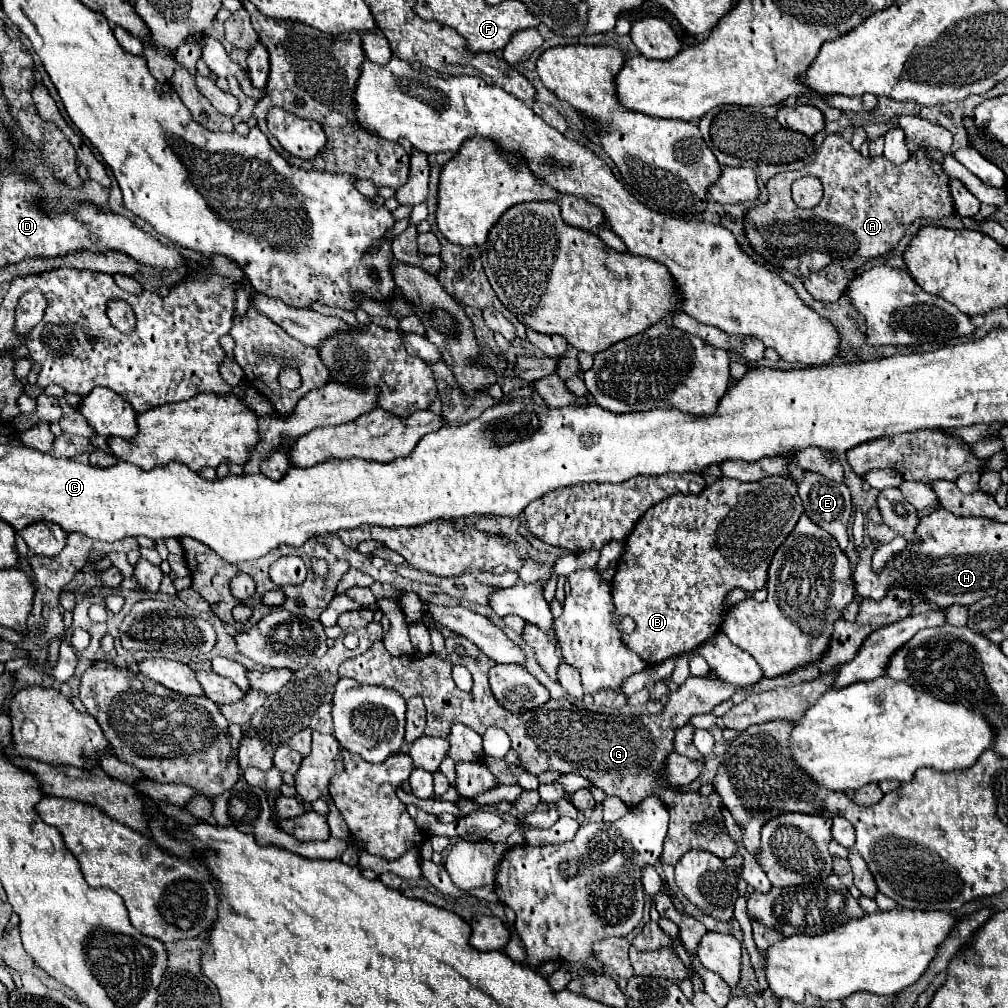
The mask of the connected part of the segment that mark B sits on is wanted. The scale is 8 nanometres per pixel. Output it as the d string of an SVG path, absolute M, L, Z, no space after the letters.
M769 476L759 482L739 482L719 478L699 494L673 494L657 502L637 522L637 528L625 540L625 552L617 562L617 572L611 580L611 596L615 604L615 620L631 616L635 630L623 634L623 644L639 654L647 664L661 664L671 656L679 656L699 648L709 636L721 630L725 608L725 592L745 588L753 594L765 588L767 570L775 550L795 528L803 504L797 496L797 482L783 476Z

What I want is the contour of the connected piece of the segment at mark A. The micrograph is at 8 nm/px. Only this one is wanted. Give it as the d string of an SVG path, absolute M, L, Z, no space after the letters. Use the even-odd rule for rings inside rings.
M831 134L825 138L813 164L795 172L781 172L773 176L767 182L767 190L767 204L751 208L745 216L747 238L751 246L765 258L765 262L799 276L807 292L821 302L837 302L847 290L849 280L853 280L857 268L871 258L889 254L917 218L947 218L955 210L949 192L949 176L943 172L939 162L925 154L923 148L913 152L907 162L895 166L885 156L863 158L861 152L855 150L841 134ZM807 174L819 176L823 184L823 200L815 206L815 210L801 210L791 198L791 184Z

